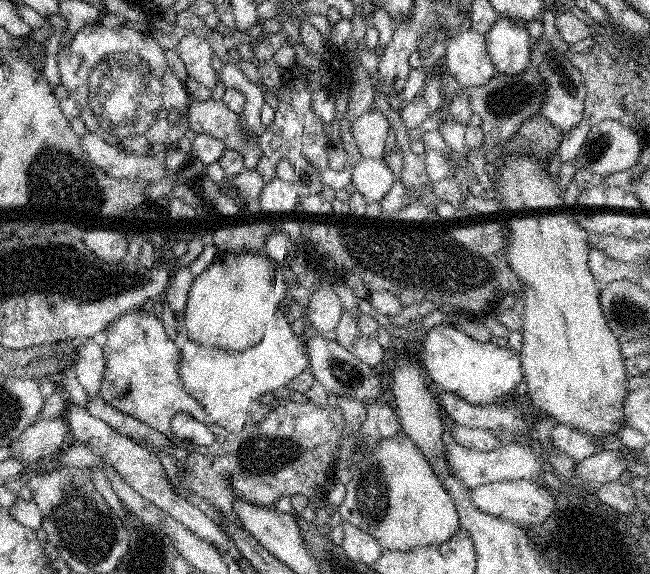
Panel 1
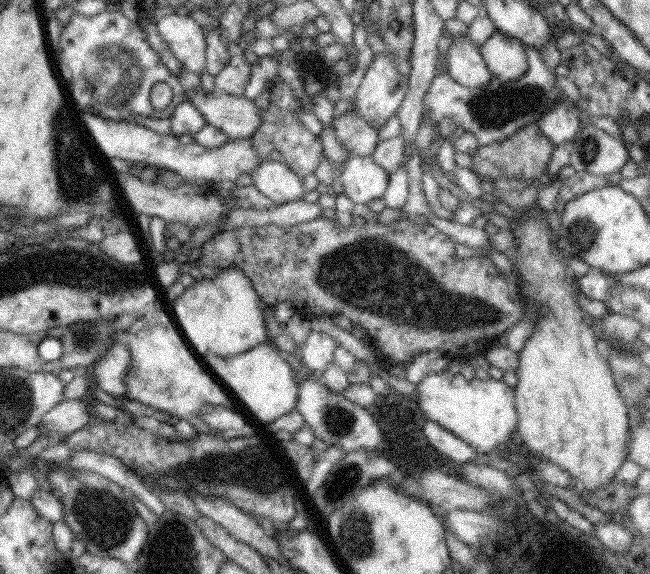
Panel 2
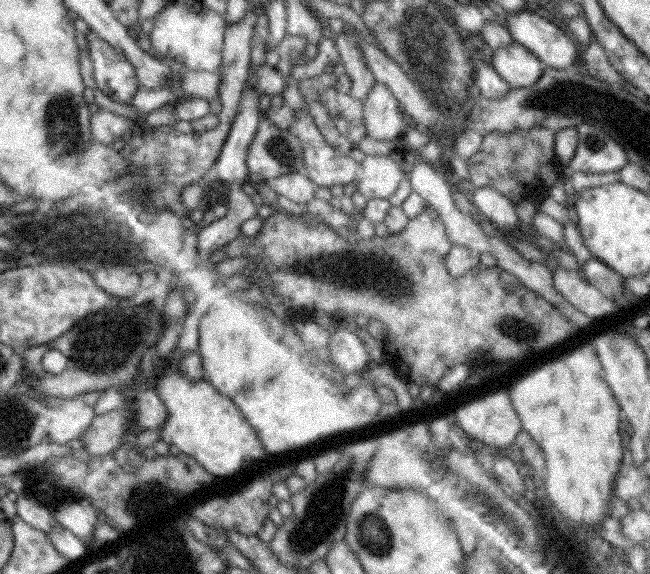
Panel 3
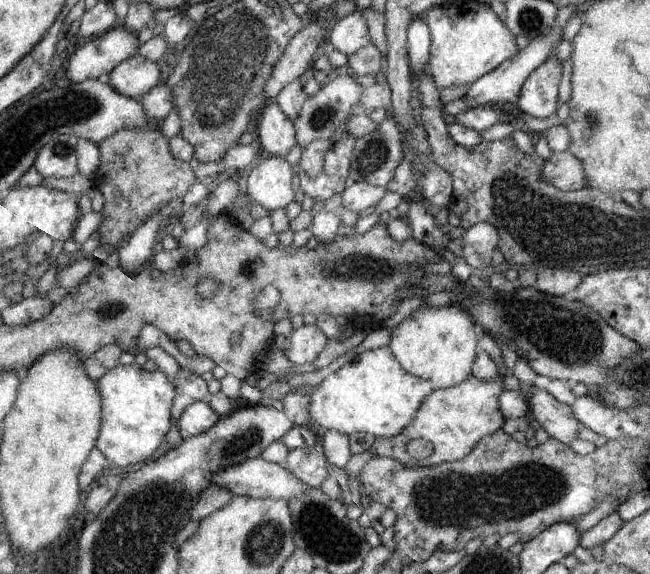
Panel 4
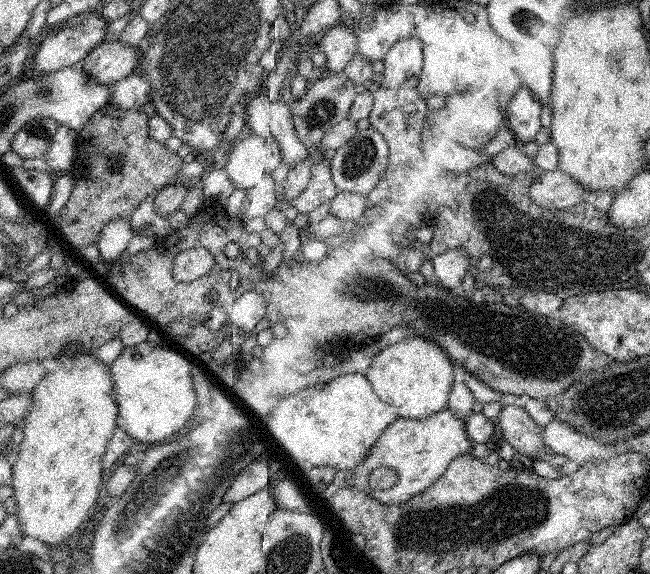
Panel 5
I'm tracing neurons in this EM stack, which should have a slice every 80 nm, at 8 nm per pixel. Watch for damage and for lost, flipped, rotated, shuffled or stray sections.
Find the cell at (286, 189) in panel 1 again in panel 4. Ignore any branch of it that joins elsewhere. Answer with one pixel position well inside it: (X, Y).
(360, 197)

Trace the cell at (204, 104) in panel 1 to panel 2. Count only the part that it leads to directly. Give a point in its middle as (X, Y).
(238, 118)

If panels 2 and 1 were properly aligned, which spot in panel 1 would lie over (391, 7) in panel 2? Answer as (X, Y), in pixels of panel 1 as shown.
(397, 1)

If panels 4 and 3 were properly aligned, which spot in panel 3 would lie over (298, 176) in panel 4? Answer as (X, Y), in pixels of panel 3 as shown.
(358, 169)

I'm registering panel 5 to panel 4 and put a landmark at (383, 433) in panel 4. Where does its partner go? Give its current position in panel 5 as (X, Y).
(351, 461)

